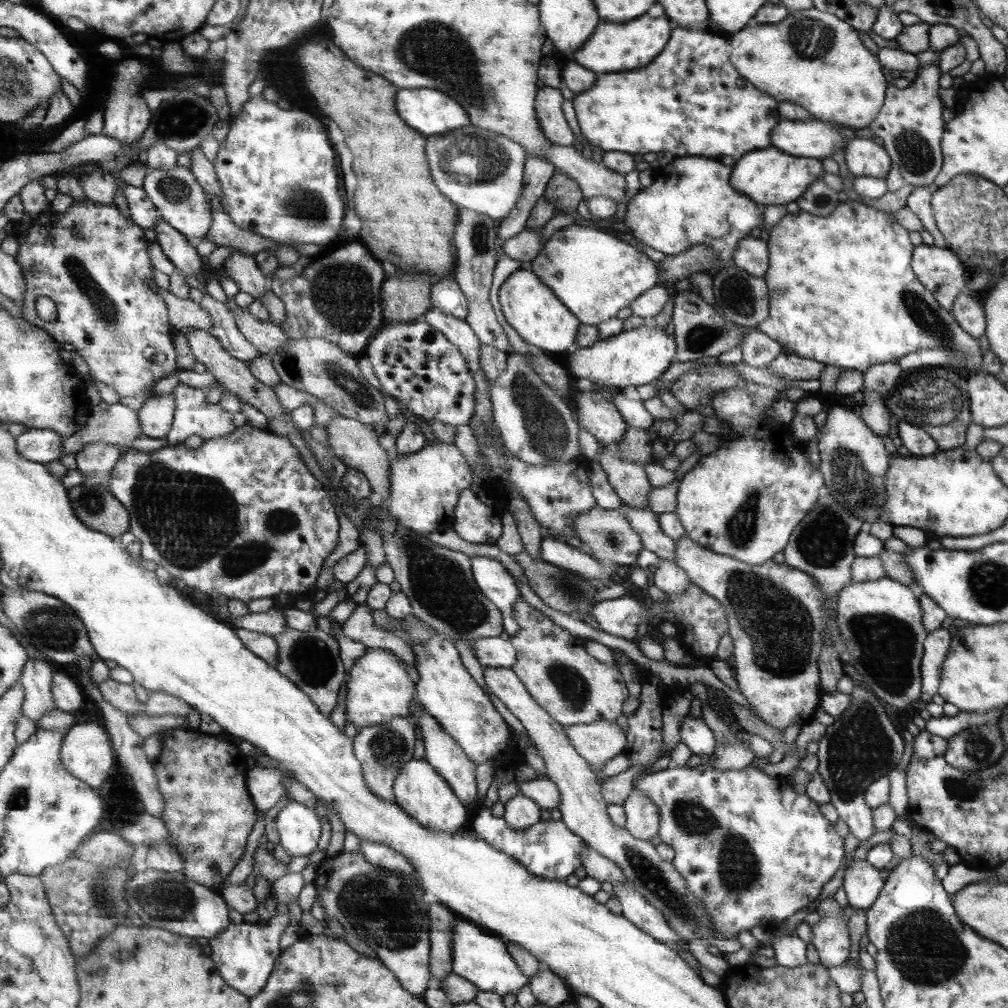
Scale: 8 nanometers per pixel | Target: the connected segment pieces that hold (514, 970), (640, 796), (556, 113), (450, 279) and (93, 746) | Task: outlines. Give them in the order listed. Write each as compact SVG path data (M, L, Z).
M458 916L451 930L453 930L451 932L453 972L475 984L480 991L493 992L503 998L506 994L516 994L529 982L527 975L519 969L519 965L514 964L515 960L512 960L510 951L506 948L507 944L490 936L490 932L486 934L482 928L478 928L478 925L474 926L470 921L460 920Z
M634 786L625 801L625 827L630 834L634 838L647 841L658 835L661 816L658 814L658 806L652 802L653 800Z
M545 86L536 97L536 115L539 118L540 127L543 128L544 134L551 143L570 146L574 144L576 138L562 114L562 100L564 98L559 89Z
M455 275L441 278L431 286L431 300L434 308L453 317L465 320L470 308L467 295L463 293Z
M94 721L74 725L64 741L63 763L72 774L87 782L92 788L102 788L102 784L114 772L114 766L118 766L117 750L110 732L108 733L108 727L106 729Z

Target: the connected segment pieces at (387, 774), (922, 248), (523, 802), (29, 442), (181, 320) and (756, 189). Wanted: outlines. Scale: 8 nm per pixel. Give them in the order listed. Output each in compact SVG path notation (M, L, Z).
M404 716L396 717L386 723L376 726L366 726L358 729L354 739L355 757L362 763L363 774L372 794L395 802L393 786L402 767L413 759L415 753L416 732L412 724Z
M921 243L916 246L912 266L919 281L948 311L954 308L956 297L970 292L966 283L966 266L948 248Z
M522 793L512 795L505 805L504 820L514 830L525 829L540 822L544 816L540 806Z
M27 428L18 437L19 451L24 458L30 458L34 462L46 464L62 459L64 441L62 434L55 430Z
M151 284L151 287L153 291L164 298L168 307L170 326L174 326L177 330L191 327L195 330L210 332L210 328L212 328L211 316L206 309L200 306L200 303L196 303L190 298L178 298L156 284Z
M773 145L762 150L743 154L731 168L731 184L736 190L754 199L760 206L787 205L811 188L816 178L823 178L822 161L817 158L795 157Z

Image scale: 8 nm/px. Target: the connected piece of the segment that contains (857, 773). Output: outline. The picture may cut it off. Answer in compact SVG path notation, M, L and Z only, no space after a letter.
M854 684L849 694L849 707L838 717L835 722L826 727L826 733L819 743L816 753L819 765L817 772L821 774L823 781L831 791L831 804L837 809L840 819L849 826L849 831L860 840L868 840L873 834L873 809L865 802L865 790L879 778L897 768L904 756L905 740L901 734L901 728L894 726L884 711L882 703L875 693L872 693L865 685Z

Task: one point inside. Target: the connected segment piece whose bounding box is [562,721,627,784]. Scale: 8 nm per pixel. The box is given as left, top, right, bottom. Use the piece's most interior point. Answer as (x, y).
(597, 742)

